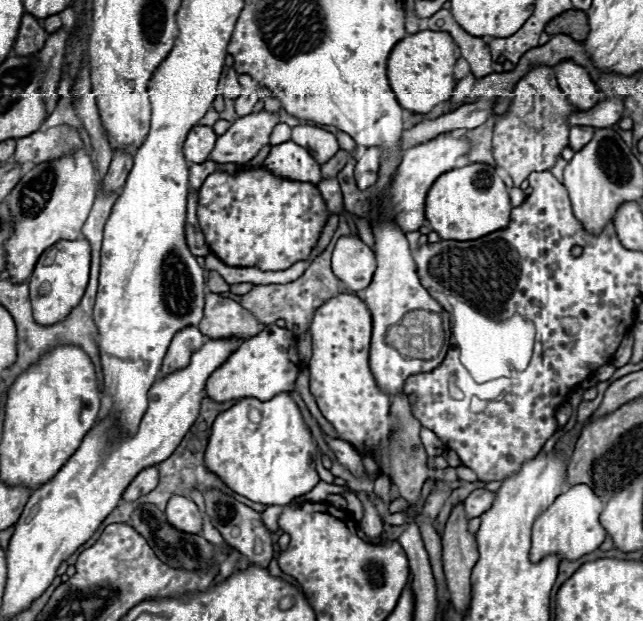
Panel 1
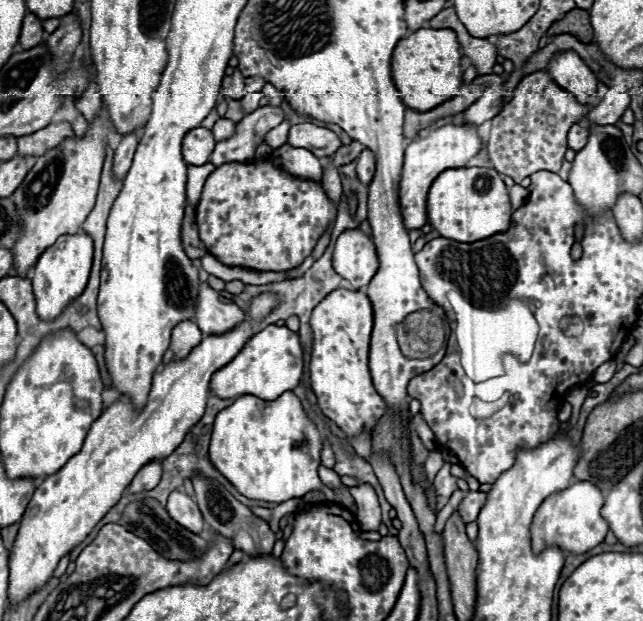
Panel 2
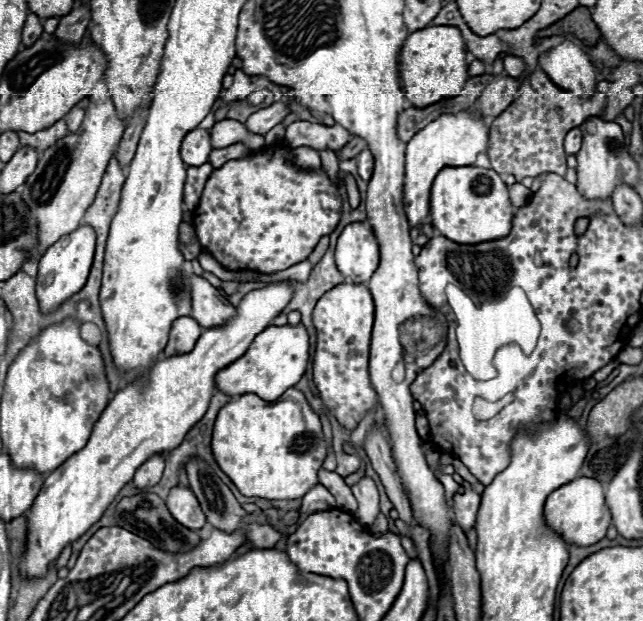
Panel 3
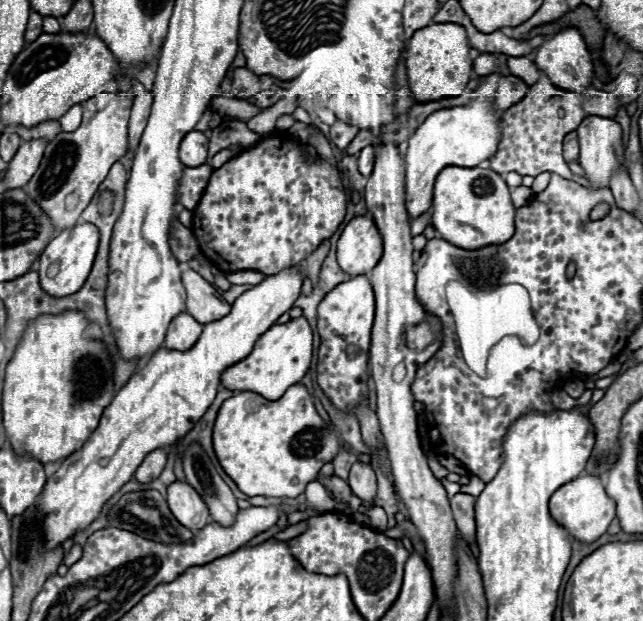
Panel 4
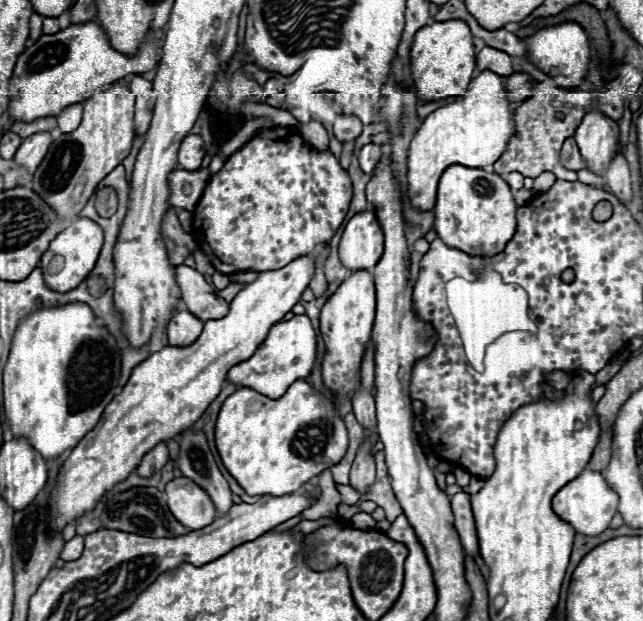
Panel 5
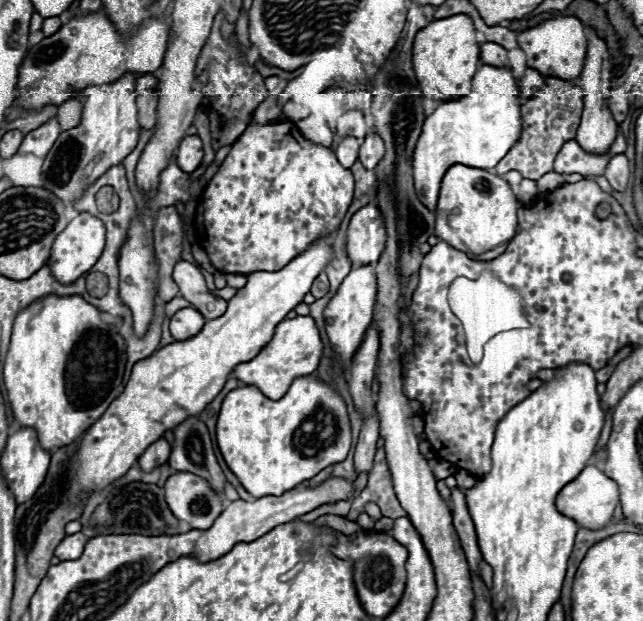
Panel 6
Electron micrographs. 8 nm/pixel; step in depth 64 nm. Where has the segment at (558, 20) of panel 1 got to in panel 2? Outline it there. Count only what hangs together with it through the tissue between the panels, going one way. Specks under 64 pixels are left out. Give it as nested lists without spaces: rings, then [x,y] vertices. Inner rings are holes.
[[[574,8],[570,10],[562,20],[556,20],[548,32],[548,36],[558,36],[558,34],[572,34],[576,36],[580,42],[590,44],[594,38],[594,28],[590,24],[590,14],[588,10],[582,8]]]

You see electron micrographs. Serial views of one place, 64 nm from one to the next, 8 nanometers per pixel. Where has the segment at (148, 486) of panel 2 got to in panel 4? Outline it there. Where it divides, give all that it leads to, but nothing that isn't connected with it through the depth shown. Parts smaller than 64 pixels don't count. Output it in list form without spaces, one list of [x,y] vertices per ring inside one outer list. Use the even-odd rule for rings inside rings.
[[[158,448],[158,450],[154,450],[154,452],[150,452],[146,458],[144,458],[144,462],[138,466],[138,470],[136,470],[136,480],[138,482],[152,482],[154,478],[158,478],[160,476],[160,472],[164,470],[164,466],[166,466],[166,456],[168,456],[168,452],[164,450],[164,448]]]

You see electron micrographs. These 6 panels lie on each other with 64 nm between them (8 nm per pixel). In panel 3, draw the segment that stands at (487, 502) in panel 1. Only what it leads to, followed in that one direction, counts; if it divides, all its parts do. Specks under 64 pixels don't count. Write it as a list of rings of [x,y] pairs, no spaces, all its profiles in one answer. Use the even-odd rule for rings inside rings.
[[[464,492],[464,494],[456,494],[452,498],[452,510],[454,510],[454,518],[458,522],[458,526],[468,532],[470,528],[474,528],[474,520],[476,520],[476,512],[480,506],[480,496],[476,492]]]

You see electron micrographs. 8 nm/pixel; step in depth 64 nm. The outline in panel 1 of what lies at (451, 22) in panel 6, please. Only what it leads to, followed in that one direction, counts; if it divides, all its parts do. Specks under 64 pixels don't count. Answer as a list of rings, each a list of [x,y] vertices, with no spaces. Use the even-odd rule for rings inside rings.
[[[420,30],[416,34],[410,34],[394,46],[388,58],[388,80],[402,108],[426,114],[434,106],[450,100],[452,92],[456,90],[454,66],[458,58],[454,52],[456,44],[452,36],[448,32],[432,32],[432,30]]]

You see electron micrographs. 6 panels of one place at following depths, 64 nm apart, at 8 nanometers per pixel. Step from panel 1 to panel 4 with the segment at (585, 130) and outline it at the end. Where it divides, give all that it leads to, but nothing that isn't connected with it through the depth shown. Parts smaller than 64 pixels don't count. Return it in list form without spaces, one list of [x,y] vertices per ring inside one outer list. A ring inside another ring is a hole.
[[[570,132],[570,134],[564,138],[564,160],[566,160],[568,164],[578,160],[578,138],[576,138],[576,132]]]

